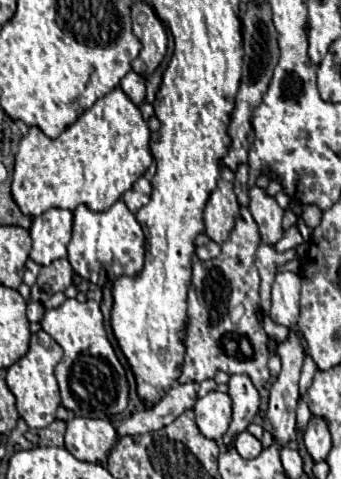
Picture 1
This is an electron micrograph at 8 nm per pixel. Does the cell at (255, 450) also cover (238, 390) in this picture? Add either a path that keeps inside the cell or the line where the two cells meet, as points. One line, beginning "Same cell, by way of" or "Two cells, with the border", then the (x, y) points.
Two cells, with the border (233, 446), (234, 441), (237, 439), (237, 436), (241, 434), (241, 432), (247, 430)

